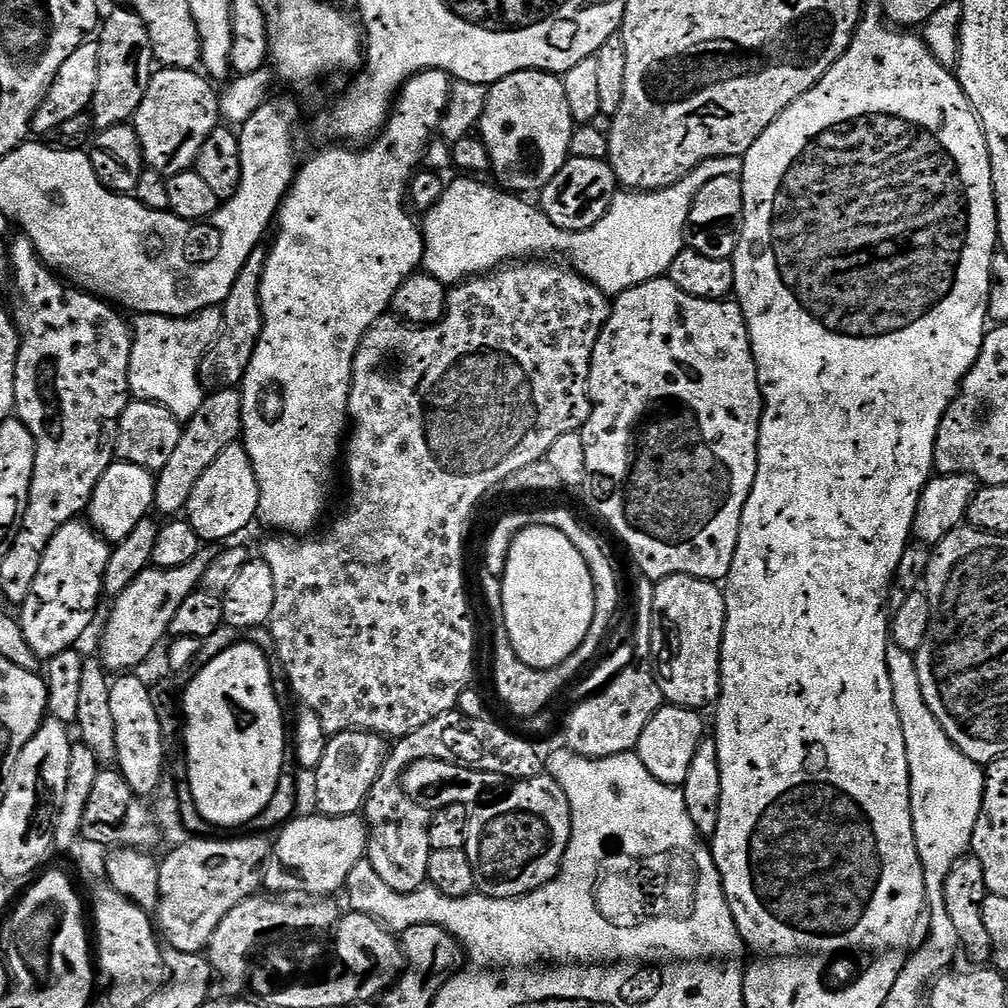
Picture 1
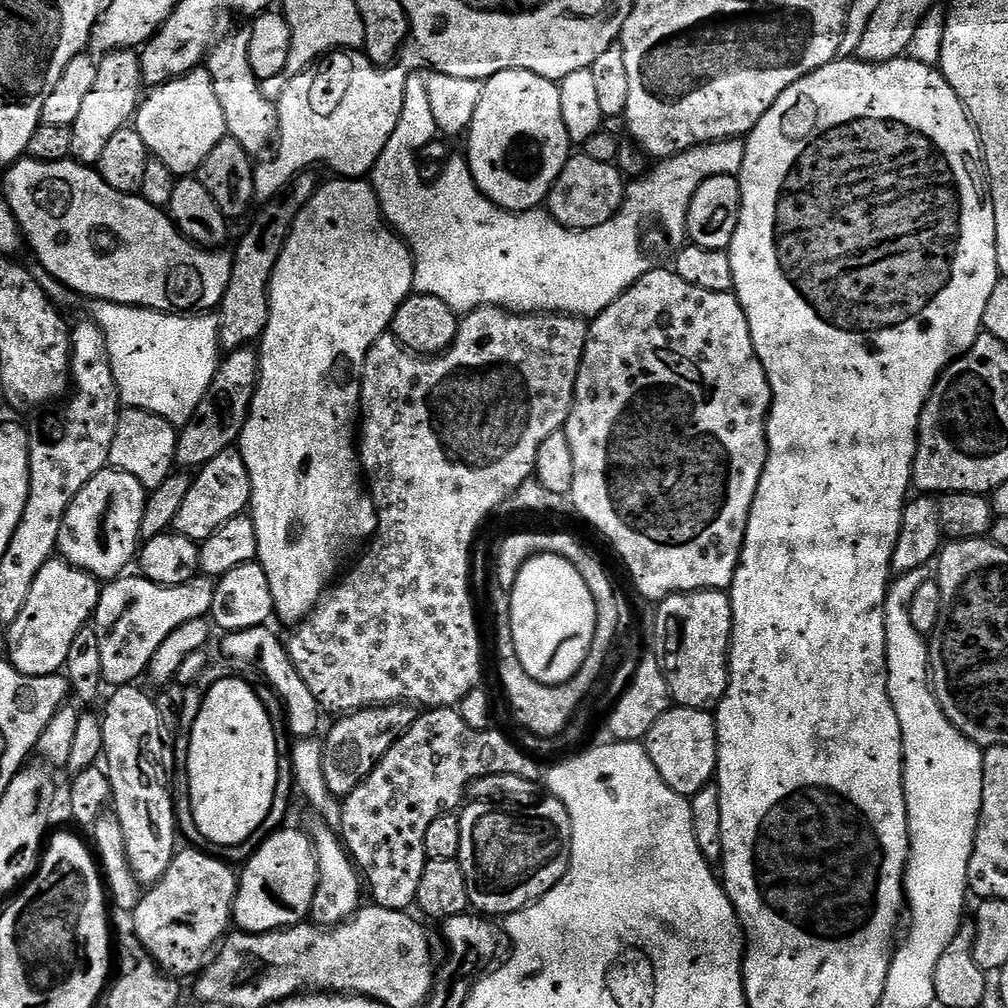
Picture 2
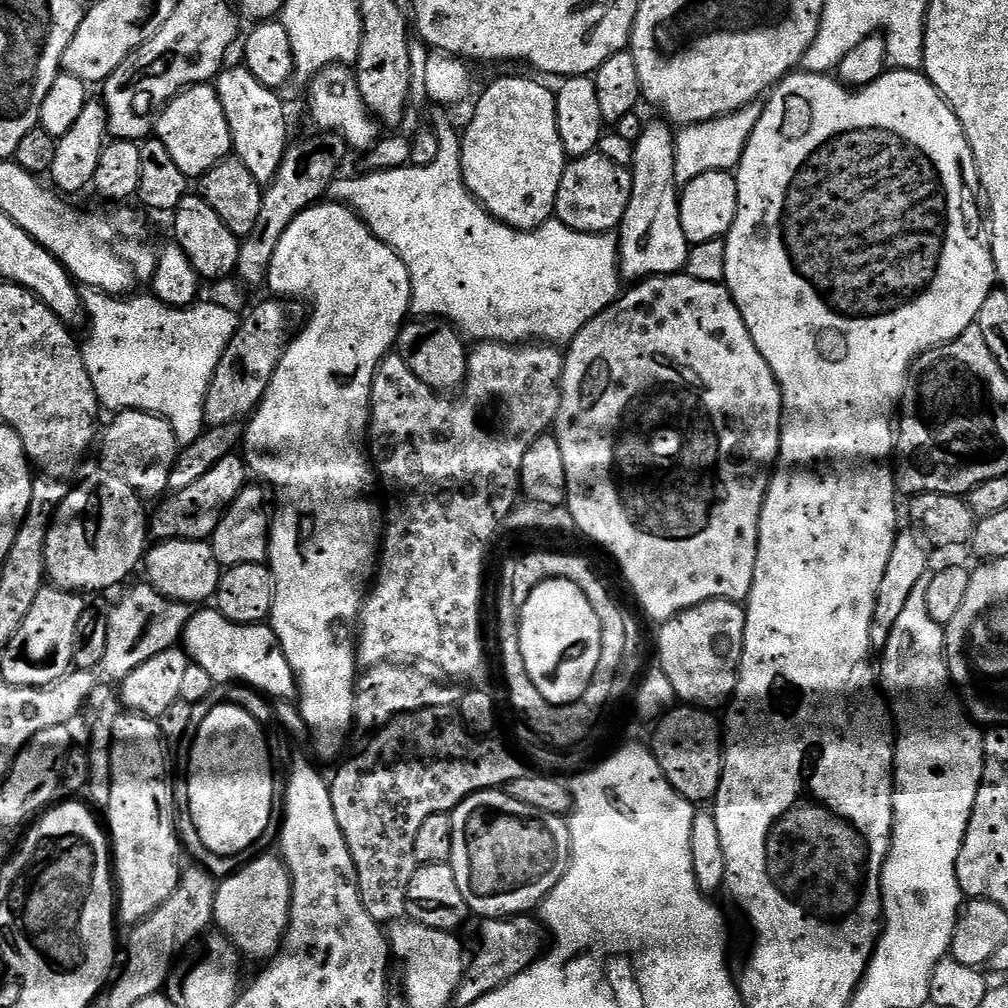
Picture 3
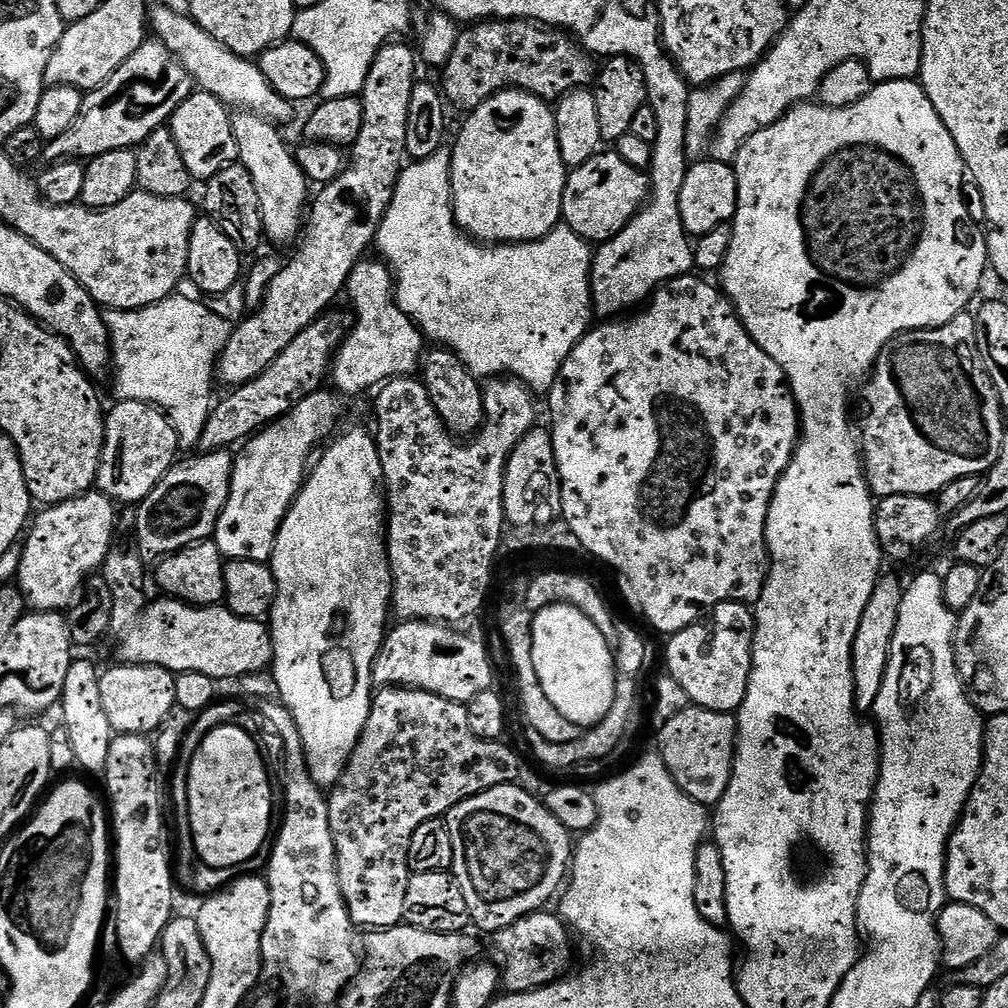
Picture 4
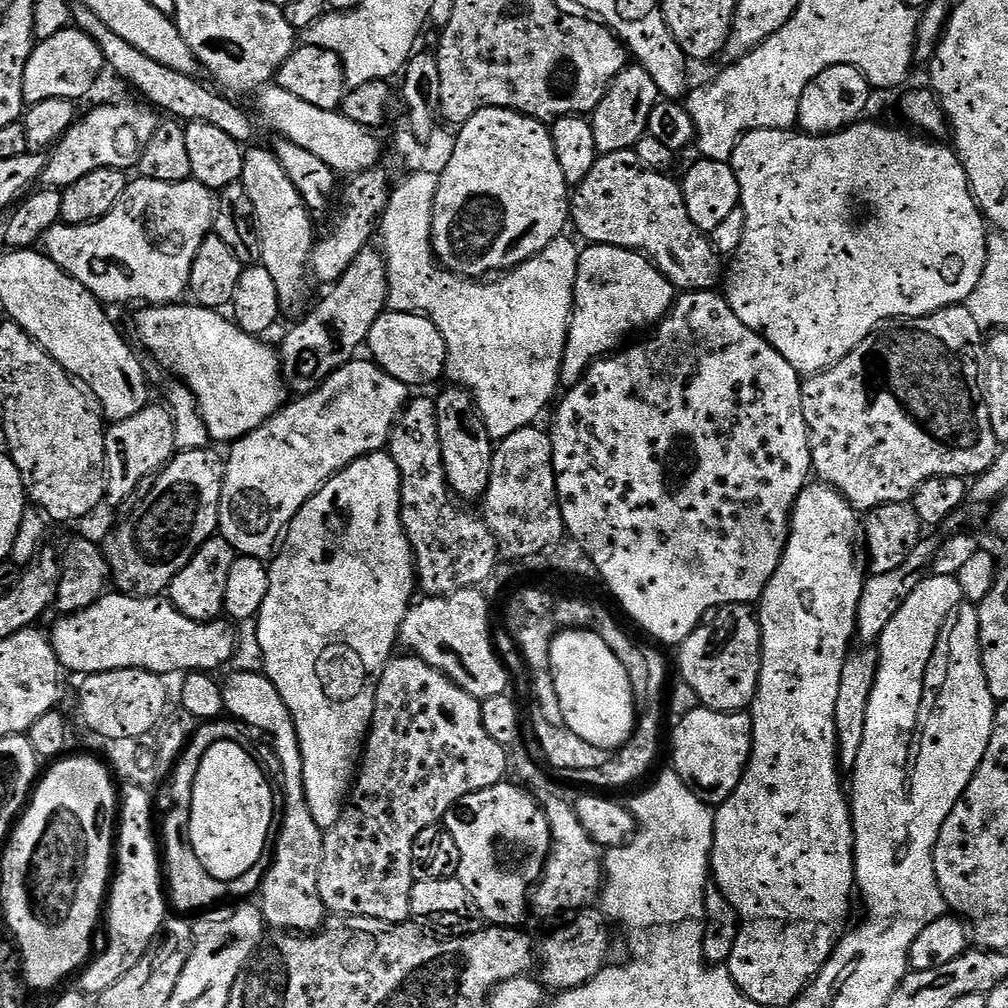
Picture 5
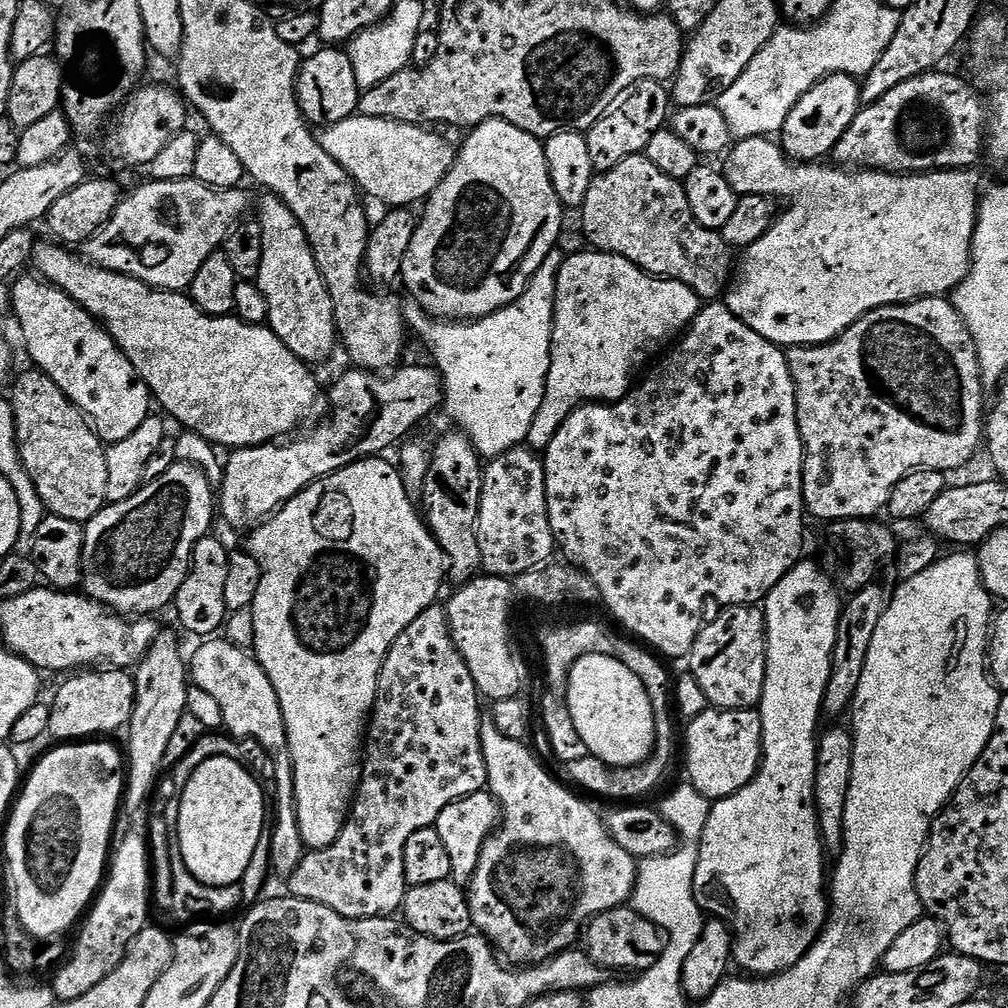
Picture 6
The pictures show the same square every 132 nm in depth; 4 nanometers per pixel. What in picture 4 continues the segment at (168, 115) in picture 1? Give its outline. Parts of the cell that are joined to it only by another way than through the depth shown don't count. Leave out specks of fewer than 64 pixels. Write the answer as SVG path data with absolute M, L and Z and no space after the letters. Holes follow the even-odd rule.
M199 90L193 91L192 96L186 98L186 102L182 102L182 106L178 106L178 110L174 110L170 127L174 134L174 142L178 142L178 151L182 153L182 159L186 162L186 170L190 170L193 181L212 180L214 174L218 174L218 170L226 170L226 166L237 163L240 159L238 142L234 138L232 129L232 116L226 105L218 98L214 98L214 94Z

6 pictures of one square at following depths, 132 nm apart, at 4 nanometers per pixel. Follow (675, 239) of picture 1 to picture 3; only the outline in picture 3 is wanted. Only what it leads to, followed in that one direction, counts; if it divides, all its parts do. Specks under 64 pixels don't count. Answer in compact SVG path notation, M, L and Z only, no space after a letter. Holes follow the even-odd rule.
M757 102L742 106L742 110L731 112L725 116L719 116L713 120L707 120L701 124L689 124L681 127L675 133L676 149L674 150L674 174L677 185L683 186L690 183L694 178L711 172L727 172L735 170L740 166L740 159L750 142L750 134L754 134L754 126L758 126L758 118L762 118L764 104ZM440 116L434 124L434 131L438 138L438 158L428 166L386 169L384 171L369 171L364 177L356 176L353 180L337 179L330 189L333 201L343 202L357 213L384 244L388 244L402 258L406 270L410 274L412 287L411 311L420 318L439 318L448 321L457 332L463 334L472 342L495 342L497 344L527 344L529 342L547 342L553 346L564 346L576 337L586 325L602 310L606 310L621 295L622 277L620 274L620 246L615 235L606 232L575 232L574 229L561 224L553 218L540 228L521 230L511 228L495 220L485 208L476 201L472 191L466 186L462 174L462 136L459 131L452 129L452 124L446 117Z

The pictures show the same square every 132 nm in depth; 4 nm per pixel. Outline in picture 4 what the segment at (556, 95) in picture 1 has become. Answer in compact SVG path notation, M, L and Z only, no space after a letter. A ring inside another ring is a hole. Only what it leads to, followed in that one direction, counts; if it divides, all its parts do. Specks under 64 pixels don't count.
M509 90L499 92L482 102L477 108L467 113L468 121L460 128L456 136L456 145L451 145L452 153L452 213L456 215L456 225L460 231L467 234L477 242L483 242L489 246L497 244L528 244L531 240L541 240L549 236L553 228L557 227L562 220L562 198L564 187L568 181L569 169L562 162L562 150L558 150L558 134L556 133L556 113L545 101L537 96L531 96L528 92Z

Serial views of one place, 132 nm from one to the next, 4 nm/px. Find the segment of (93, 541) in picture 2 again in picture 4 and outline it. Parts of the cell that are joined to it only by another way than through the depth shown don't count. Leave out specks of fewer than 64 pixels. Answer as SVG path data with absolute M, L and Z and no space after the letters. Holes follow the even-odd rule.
M93 490L73 500L45 507L41 512L44 513L31 521L22 544L24 553L21 558L18 587L23 592L29 609L37 612L63 613L76 603L89 577L103 569L113 541L116 540L118 508L110 497L99 490Z

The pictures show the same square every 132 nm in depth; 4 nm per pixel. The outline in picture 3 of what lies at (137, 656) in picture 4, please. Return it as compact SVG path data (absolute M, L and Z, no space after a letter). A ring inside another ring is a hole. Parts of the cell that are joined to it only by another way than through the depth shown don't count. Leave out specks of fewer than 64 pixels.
M204 606L193 611L188 620L182 647L188 653L189 661L202 666L216 684L249 684L265 696L279 700L292 700L297 695L296 674L275 630L267 623L239 624L223 616L219 608Z

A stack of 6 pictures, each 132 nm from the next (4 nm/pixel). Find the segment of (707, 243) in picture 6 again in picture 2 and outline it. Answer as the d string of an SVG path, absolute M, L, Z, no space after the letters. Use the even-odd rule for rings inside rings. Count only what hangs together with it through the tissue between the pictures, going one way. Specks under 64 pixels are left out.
M572 154L550 190L546 208L563 228L583 230L610 222L610 218L614 218L616 211L624 205L625 195L626 180L616 164L598 162L583 154Z

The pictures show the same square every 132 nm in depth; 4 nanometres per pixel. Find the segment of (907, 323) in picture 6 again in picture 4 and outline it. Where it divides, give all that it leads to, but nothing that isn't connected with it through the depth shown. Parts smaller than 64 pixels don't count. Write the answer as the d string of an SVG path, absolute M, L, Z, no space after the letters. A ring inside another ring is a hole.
M961 314L937 328L896 336L878 354L863 388L864 413L860 416L860 428L858 424L858 443L862 449L864 476L873 497L932 498L958 478L983 477L998 462L1006 438L1006 412L1000 407L1000 399L980 357L975 315Z

